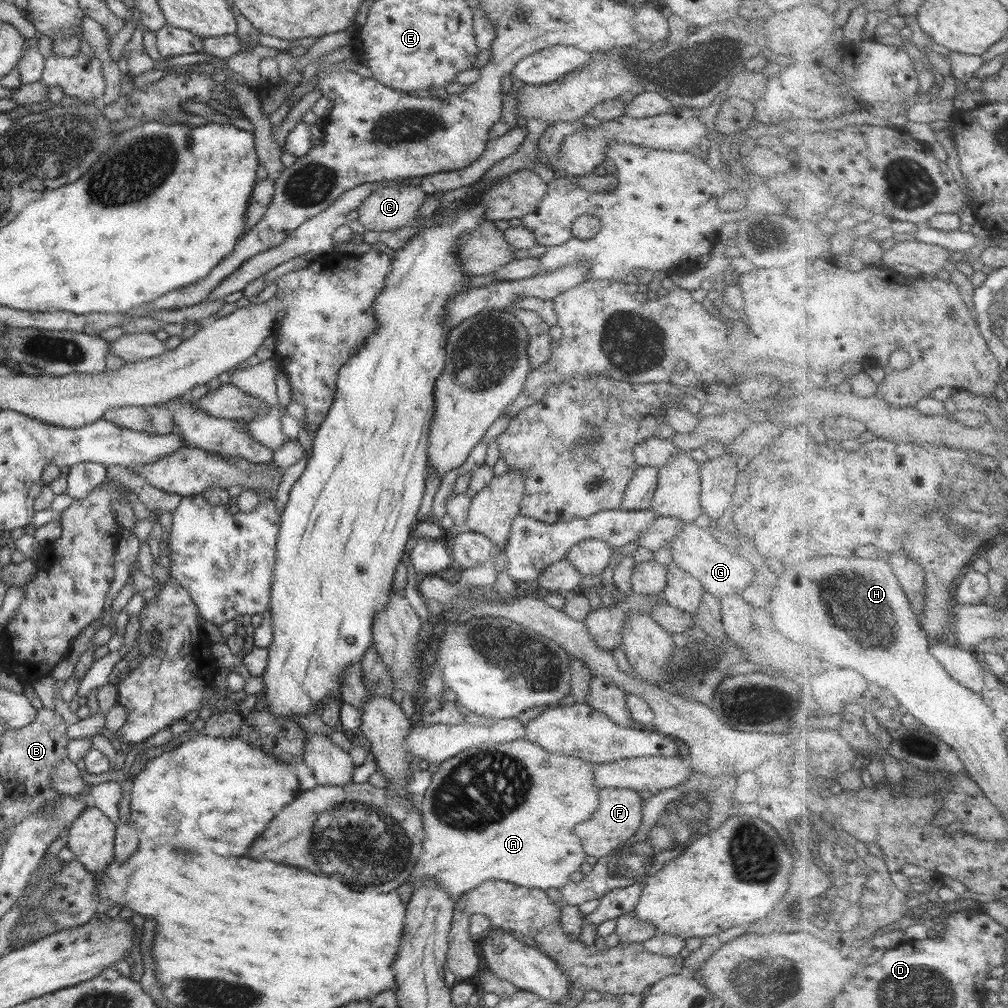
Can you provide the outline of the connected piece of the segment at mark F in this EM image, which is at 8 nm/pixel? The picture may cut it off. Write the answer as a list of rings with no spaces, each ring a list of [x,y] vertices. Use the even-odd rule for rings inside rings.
[[[608,787],[599,789],[599,805],[597,811],[587,821],[576,825],[576,836],[582,840],[584,853],[592,861],[606,857],[616,848],[636,834],[640,822],[643,821],[643,802],[638,791],[626,788]],[[604,792],[604,796],[602,796]]]

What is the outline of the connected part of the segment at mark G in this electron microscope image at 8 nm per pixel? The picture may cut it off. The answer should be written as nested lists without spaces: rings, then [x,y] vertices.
[[[680,522],[676,536],[666,546],[673,563],[699,580],[704,590],[715,597],[736,594],[742,588],[746,588],[748,582],[754,578],[752,566],[746,560],[726,550],[720,541],[710,536],[708,528],[698,528],[694,522]]]

